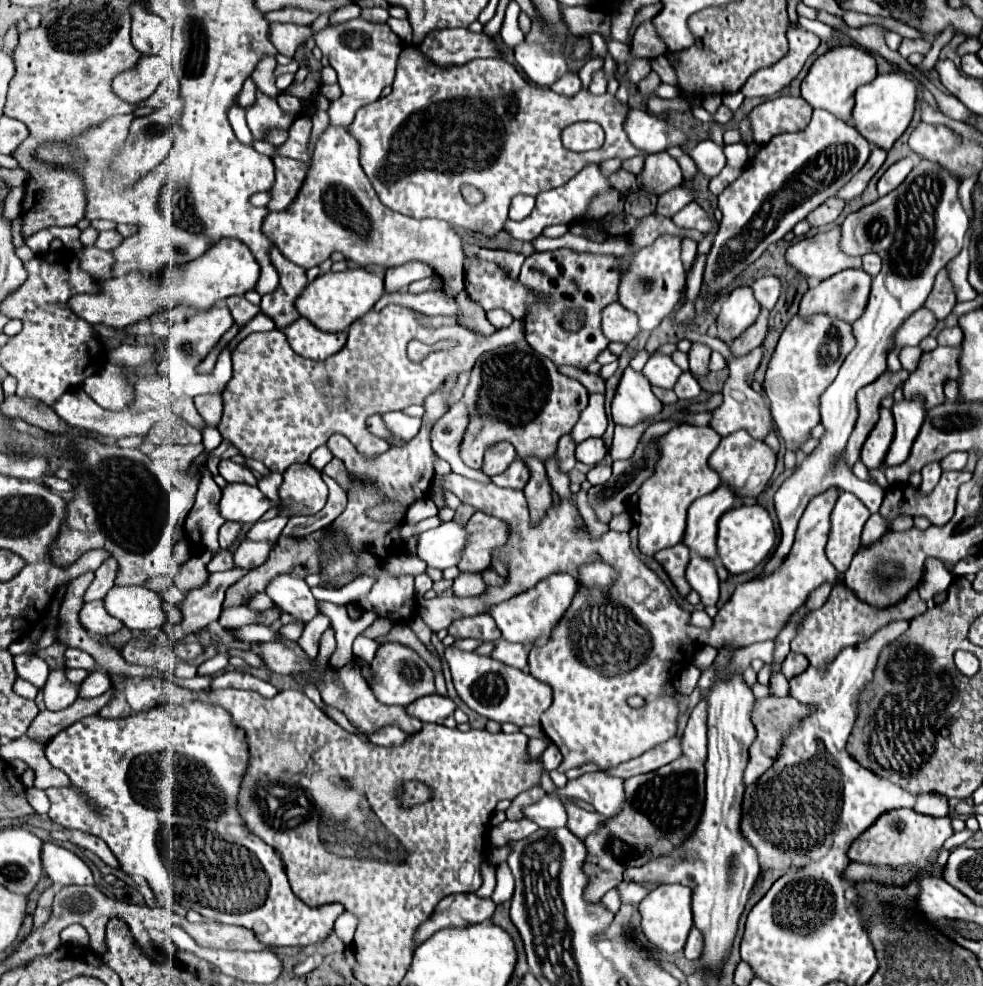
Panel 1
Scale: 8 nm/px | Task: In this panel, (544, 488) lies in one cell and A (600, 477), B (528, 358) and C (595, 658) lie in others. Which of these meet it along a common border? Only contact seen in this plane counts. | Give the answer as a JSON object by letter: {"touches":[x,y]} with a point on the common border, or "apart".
{"A":"apart","B":{"touches":[535,455]},"C":{"touches":[529,509]}}

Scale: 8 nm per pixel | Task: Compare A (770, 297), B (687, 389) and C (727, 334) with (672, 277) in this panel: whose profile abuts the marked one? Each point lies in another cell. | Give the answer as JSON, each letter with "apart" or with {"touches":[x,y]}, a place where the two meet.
{"A":"apart","B":"apart","C":"apart"}

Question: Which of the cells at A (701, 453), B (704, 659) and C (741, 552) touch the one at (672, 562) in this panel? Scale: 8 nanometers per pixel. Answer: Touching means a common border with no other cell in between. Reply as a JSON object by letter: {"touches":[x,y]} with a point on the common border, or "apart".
{"A":{"touches":[668,547]},"B":"apart","C":"apart"}

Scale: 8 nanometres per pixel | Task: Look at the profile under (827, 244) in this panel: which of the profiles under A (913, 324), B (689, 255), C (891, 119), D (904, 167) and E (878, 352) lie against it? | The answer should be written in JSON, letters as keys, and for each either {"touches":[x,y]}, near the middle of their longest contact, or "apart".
{"A":"apart","B":"apart","C":"apart","D":"apart","E":{"touches":[841,246]}}

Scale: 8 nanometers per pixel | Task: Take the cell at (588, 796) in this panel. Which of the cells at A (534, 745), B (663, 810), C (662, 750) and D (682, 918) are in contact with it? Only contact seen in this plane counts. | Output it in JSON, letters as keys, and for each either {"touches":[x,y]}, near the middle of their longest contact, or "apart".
{"A":"apart","B":{"touches":[623,802]},"C":{"touches":[615,775]},"D":"apart"}

